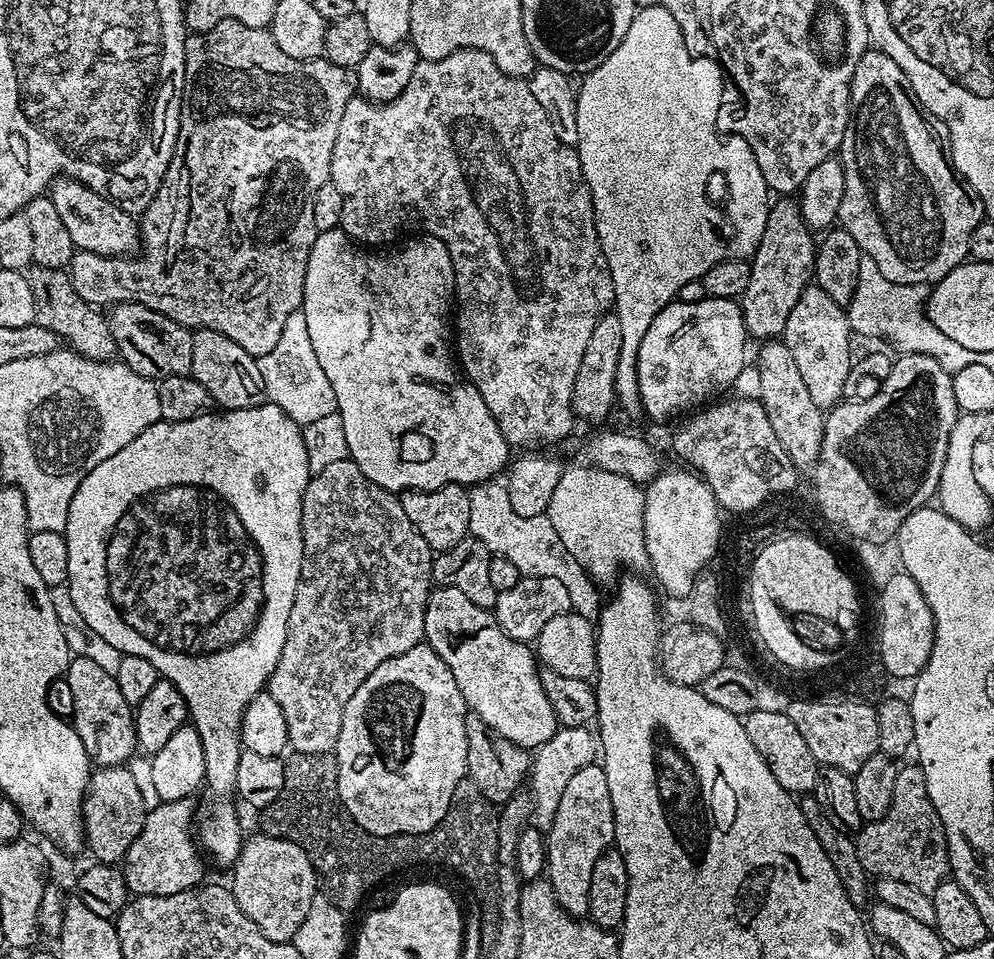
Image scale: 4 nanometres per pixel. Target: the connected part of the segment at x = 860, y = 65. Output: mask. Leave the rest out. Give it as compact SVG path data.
M879 50L865 52L856 64L856 74L852 77L852 103L854 105L854 131L850 136L852 149L846 154L843 153L842 156L846 174L846 194L842 194L838 220L854 238L854 242L858 242L860 251L865 256L874 258L874 266L878 266L878 270L882 270L882 275L890 278L890 282L932 286L946 274L950 274L952 268L956 268L969 259L968 237L974 234L978 223L978 217L976 217L976 212L978 216L978 201L975 195L970 194L969 189L962 184L948 184L948 172L951 168L940 168L940 152L932 152L932 136L924 136L924 120L916 120L916 112L908 112L908 96L900 96L900 75L902 75L902 70L896 67L893 60L889 60L885 52Z

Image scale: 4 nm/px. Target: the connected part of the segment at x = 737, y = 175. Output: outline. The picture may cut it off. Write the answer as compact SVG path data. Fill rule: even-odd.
M663 6L657 8L641 7L637 11L634 22L630 22L630 30L626 30L626 38L618 42L618 50L602 62L593 72L583 77L584 85L579 85L576 93L576 113L578 114L578 142L574 145L582 162L582 174L592 191L592 205L596 215L596 229L602 250L606 254L606 262L610 266L610 278L614 278L616 302L614 314L622 326L622 354L618 358L616 371L616 404L624 407L632 416L640 416L640 391L638 390L638 346L642 346L642 338L646 338L646 330L650 330L650 322L666 305L677 299L679 291L686 282L699 280L714 266L723 260L743 260L751 257L758 242L762 242L762 234L766 230L766 218L770 207L770 191L766 179L759 170L758 162L748 145L747 139L740 136L720 136L716 129L716 119L720 116L720 103L724 100L724 84L726 73L711 55L700 56L695 60L684 45L684 36L680 33L680 24L673 13Z

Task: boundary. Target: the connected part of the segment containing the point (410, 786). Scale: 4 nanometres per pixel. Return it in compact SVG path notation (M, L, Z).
M427 643L415 644L410 650L382 662L354 690L354 698L346 702L342 730L334 749L336 795L354 822L379 836L420 836L438 826L468 770L466 718L469 711L458 682L454 682L454 674L450 674L450 666Z

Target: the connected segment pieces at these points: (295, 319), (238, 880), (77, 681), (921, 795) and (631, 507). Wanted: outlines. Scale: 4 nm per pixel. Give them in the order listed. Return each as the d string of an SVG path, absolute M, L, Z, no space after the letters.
M303 310L286 318L286 326L282 326L282 334L274 350L259 357L256 365L262 374L263 395L280 406L297 424L303 426L337 412L334 386L330 386L330 378L318 363L318 354L314 354L314 342L310 342L310 330L306 326Z
M275 834L249 835L231 869L230 887L238 906L274 942L295 941L298 926L310 910L310 902L318 894L316 867L304 848L294 840Z
M78 656L68 661L67 680L68 692L72 695L70 723L76 729L78 738L82 738L82 746L88 752L89 761L101 768L123 765L127 761L124 759L137 751L136 721L133 705L122 698L122 690L118 690L115 675L90 662L90 658Z
M911 762L897 771L894 778L894 802L881 820L865 823L855 837L858 858L873 877L889 876L931 894L949 875L948 843L942 818L930 802L930 790L926 790L926 774L919 763Z
M593 466L565 467L558 478L558 486L554 486L554 496L550 498L546 515L554 530L558 530L558 538L562 538L562 546L566 546L570 554L574 554L574 558L584 567L585 572L597 582L612 580L619 574L620 568L645 559L644 494L641 485L628 479L627 476L608 473Z

